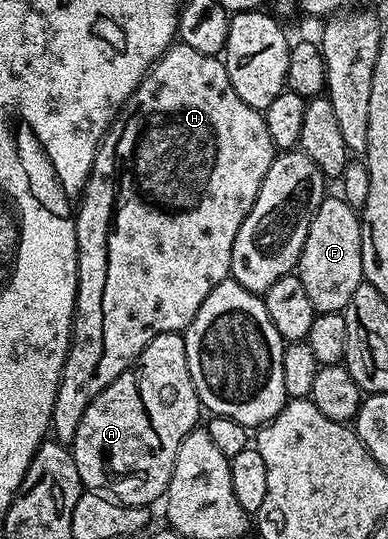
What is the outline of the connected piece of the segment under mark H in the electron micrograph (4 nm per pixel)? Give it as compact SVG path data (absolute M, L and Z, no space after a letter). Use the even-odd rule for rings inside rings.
M182 43L172 44L171 48L166 49L152 65L151 70L145 74L143 81L133 91L133 95L127 102L124 103L123 108L111 122L107 133L103 136L103 141L99 145L97 155L93 159L93 167L91 174L87 177L87 182L84 183L81 196L77 202L77 212L75 215L75 230L77 231L77 251L79 252L79 286L77 287L77 299L75 300L75 322L71 324L71 346L67 352L65 359L65 367L61 371L61 379L57 387L57 399L53 403L53 415L51 416L50 432L53 434L54 440L61 444L70 446L77 435L77 426L81 423L81 415L85 415L85 407L89 407L89 403L93 403L93 399L97 399L97 395L101 395L101 391L105 391L105 387L109 387L109 383L113 383L113 379L117 379L117 375L121 375L126 369L135 362L141 355L141 351L153 339L157 339L157 335L162 333L177 333L186 330L186 327L192 319L197 315L197 311L201 307L201 303L205 303L205 299L209 295L209 291L213 291L213 287L217 287L223 281L228 280L231 272L231 256L233 255L233 243L237 239L237 231L241 231L241 223L245 223L245 215L249 215L249 211L253 207L253 203L257 199L257 191L261 191L261 183L265 179L265 175L269 171L269 167L273 164L277 156L277 150L273 139L269 139L269 127L265 123L263 113L258 109L249 107L249 103L245 103L245 99L241 99L237 95L237 91L233 91L233 83L229 83L229 75L227 69L223 65L222 60L218 56L211 56L209 54L201 54L200 51L195 51L193 47L189 47Z

